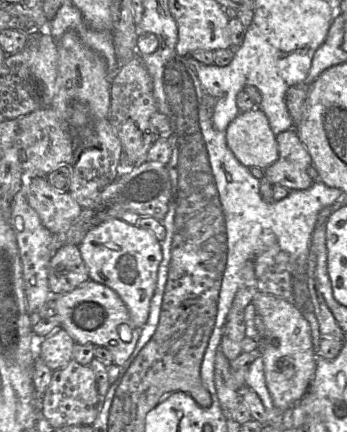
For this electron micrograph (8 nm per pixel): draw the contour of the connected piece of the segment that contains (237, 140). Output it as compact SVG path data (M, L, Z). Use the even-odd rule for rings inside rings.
M258 107L239 112L226 129L226 142L237 160L246 167L265 169L279 157L276 135Z

